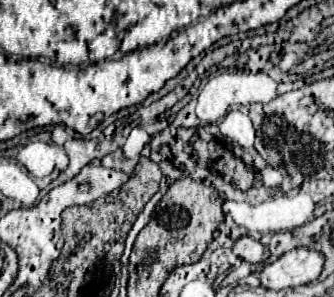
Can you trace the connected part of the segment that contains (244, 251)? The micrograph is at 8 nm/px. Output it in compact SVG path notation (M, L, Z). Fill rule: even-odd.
M244 236L234 244L234 254L250 264L262 264L266 260L266 250L266 246L262 246L258 240L250 236Z

